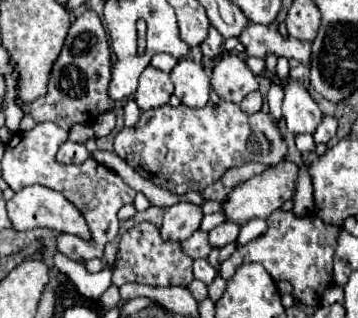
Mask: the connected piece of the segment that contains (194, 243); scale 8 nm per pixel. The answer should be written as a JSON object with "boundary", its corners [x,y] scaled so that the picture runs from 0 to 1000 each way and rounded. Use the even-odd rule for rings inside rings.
{"boundary":[[[545,726],[528,752],[517,752],[506,764],[506,783],[517,789],[517,802],[528,802],[534,814],[578,814],[589,770],[578,758],[578,733],[567,726]]]}

